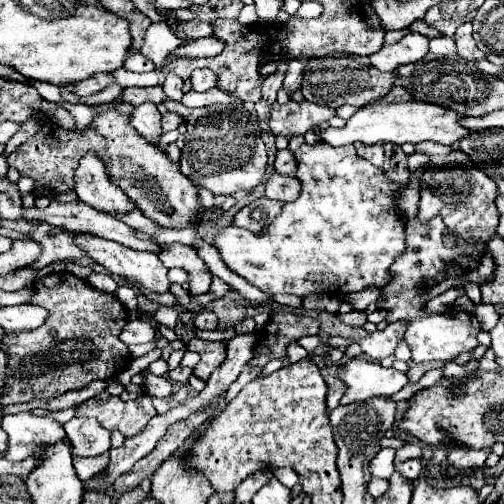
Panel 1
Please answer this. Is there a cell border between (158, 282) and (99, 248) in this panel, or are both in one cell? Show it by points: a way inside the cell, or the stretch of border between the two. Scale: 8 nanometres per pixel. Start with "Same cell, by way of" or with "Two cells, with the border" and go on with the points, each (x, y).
Same cell, by way of (103, 245)

